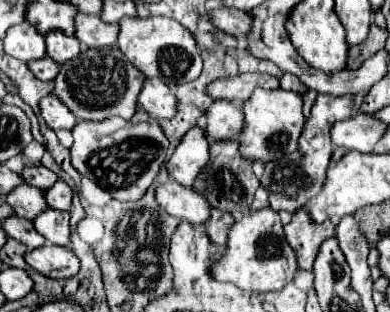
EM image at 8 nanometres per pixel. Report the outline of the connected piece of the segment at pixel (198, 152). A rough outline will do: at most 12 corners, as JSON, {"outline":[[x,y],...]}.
{"outline":[[196,125],[168,161],[170,177],[188,187],[210,159],[208,137]]}

